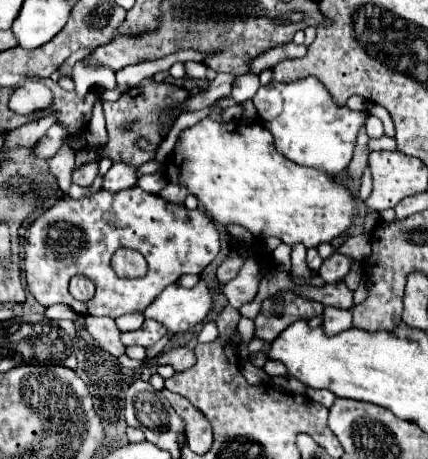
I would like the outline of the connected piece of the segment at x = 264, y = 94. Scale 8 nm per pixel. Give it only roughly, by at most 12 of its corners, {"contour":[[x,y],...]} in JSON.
{"contour":[[313,75],[253,103],[279,153],[337,177],[367,111],[337,105]]}

